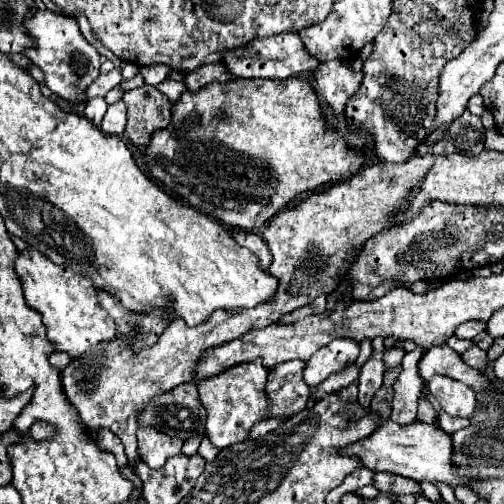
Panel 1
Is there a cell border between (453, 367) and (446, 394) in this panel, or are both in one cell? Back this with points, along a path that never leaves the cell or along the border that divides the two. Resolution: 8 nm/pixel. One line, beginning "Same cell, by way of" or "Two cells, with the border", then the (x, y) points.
Two cells, with the border (425, 382), (428, 382), (436, 375), (448, 376), (449, 378), (464, 382), (477, 393)

